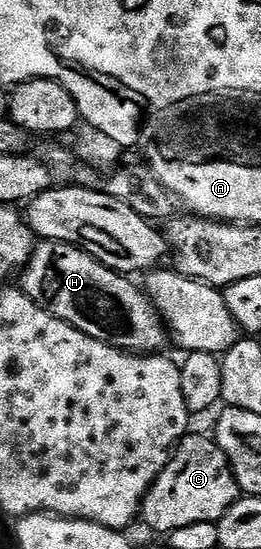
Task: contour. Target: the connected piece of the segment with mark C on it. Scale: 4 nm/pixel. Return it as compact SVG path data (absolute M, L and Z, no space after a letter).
M187 434L186 438L174 448L168 465L156 477L156 481L148 489L142 502L141 522L146 522L154 531L169 533L176 529L184 529L184 525L200 525L200 521L217 523L228 513L228 509L240 498L238 482L230 468L226 455L218 447L213 438L206 435Z

